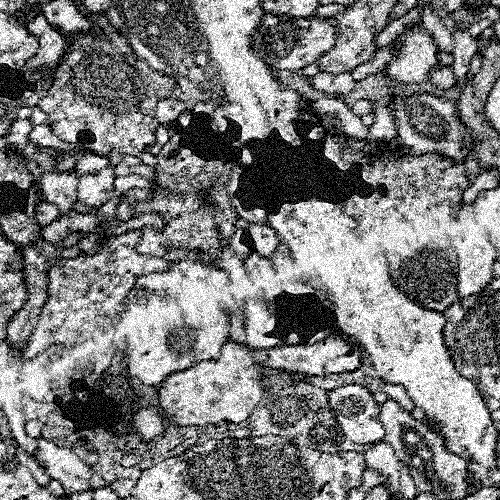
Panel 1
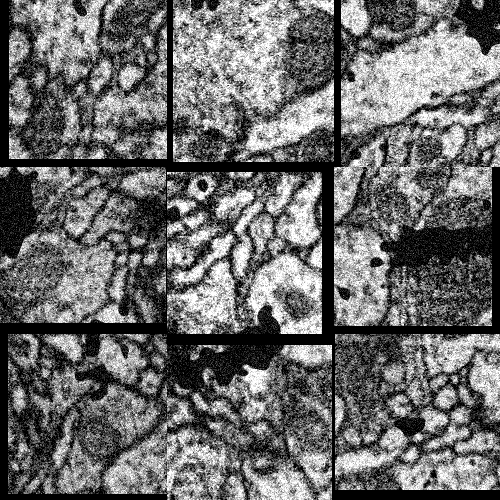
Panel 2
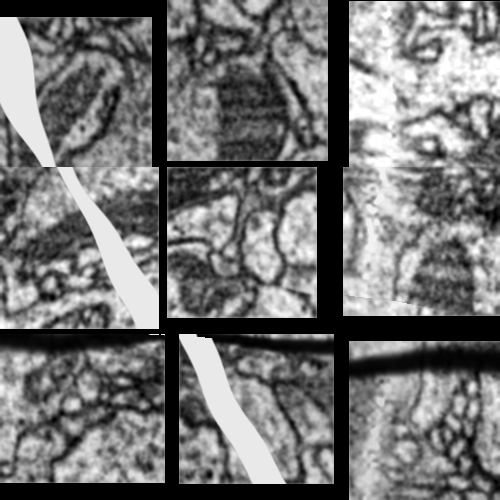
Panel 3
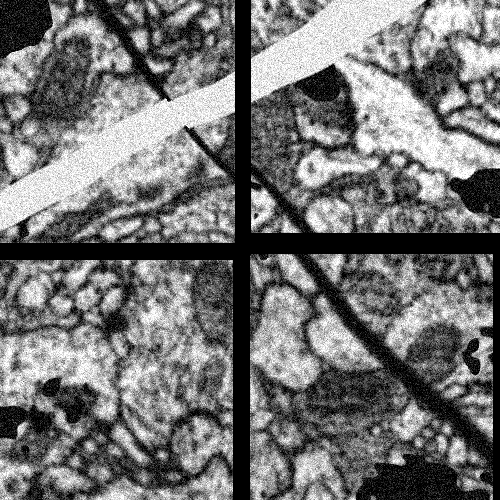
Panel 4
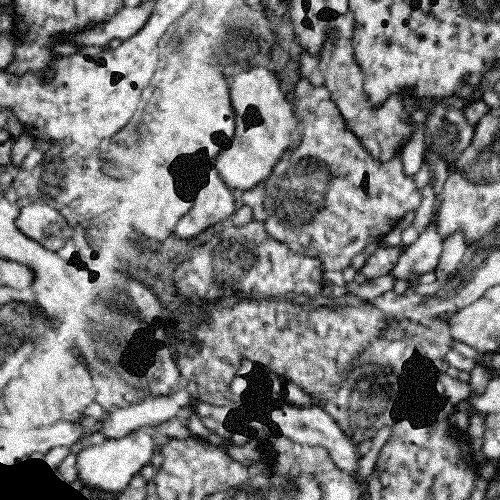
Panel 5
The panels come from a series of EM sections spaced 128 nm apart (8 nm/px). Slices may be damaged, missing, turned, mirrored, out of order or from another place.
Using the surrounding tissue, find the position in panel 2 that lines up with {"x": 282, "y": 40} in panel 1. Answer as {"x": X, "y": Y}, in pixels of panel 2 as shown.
{"x": 57, "y": 107}

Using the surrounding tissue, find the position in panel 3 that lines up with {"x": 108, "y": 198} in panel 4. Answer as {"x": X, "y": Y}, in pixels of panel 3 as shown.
{"x": 73, "y": 224}

